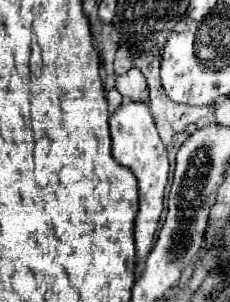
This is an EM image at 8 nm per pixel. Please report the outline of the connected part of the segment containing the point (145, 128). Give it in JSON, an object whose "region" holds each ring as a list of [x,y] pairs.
{"region":[[[125,100],[119,110],[111,116],[109,120],[111,124],[111,154],[113,158],[129,168],[137,182],[139,182],[139,212],[135,218],[135,266],[139,266],[141,262],[147,260],[153,242],[155,242],[155,230],[157,230],[157,222],[163,210],[163,190],[167,186],[167,172],[169,172],[169,160],[167,160],[167,150],[163,140],[157,134],[157,128],[153,124],[151,112],[147,108],[145,102],[133,102],[133,100]]]}

